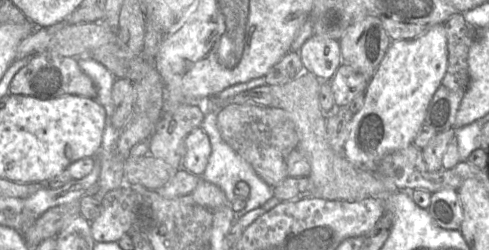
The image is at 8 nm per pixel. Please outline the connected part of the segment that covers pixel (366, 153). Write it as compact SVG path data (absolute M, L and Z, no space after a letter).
M441 23L414 39L392 41L367 85L363 106L350 122L344 156L357 168L378 177L387 187L387 192L399 189L376 173L377 164L385 155L413 144L447 67L447 35L445 25Z

